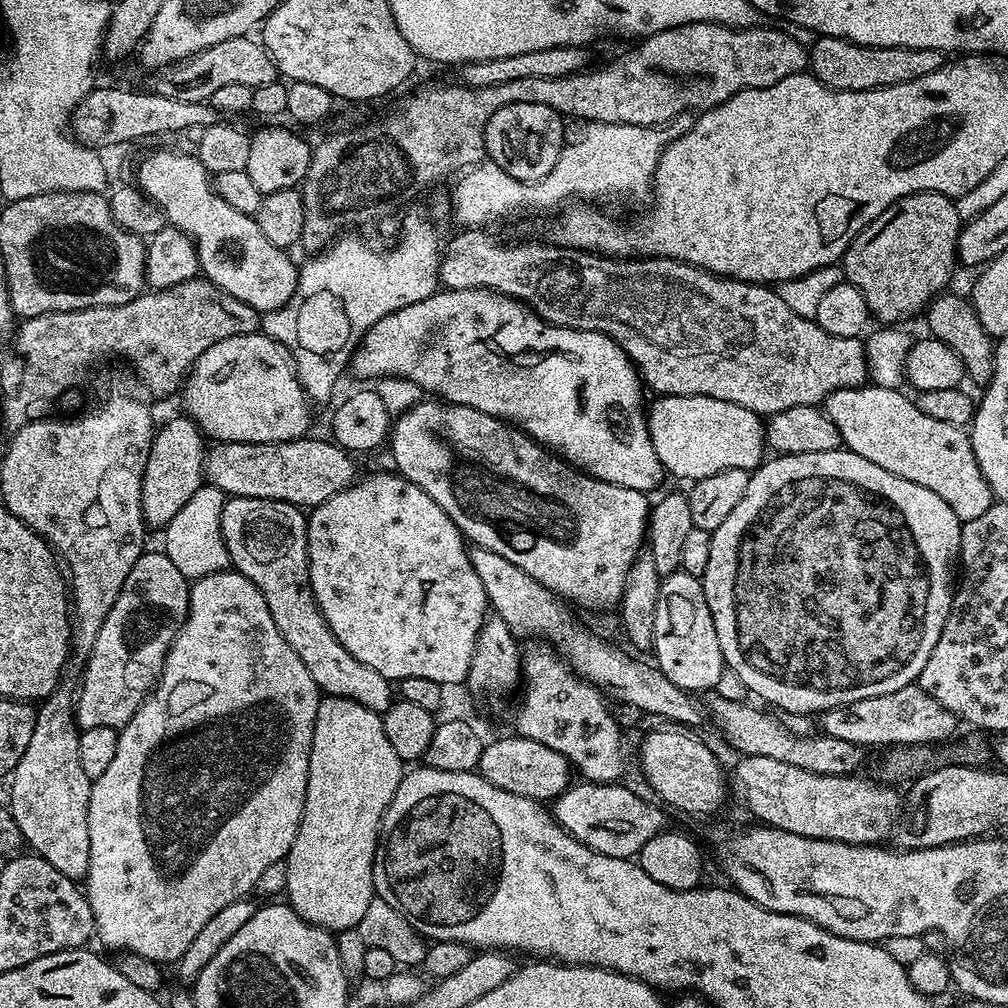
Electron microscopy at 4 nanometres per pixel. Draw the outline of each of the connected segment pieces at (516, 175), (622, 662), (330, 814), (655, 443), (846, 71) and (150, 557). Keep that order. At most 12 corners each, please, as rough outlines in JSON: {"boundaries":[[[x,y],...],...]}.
{"boundaries":[[[502,106],[487,159],[515,180],[549,174],[564,124],[550,106]],[[469,547],[491,611],[609,701],[676,726],[702,708],[647,659],[572,621],[542,582]],[[321,699],[286,900],[333,934],[374,899],[405,771],[381,713]],[[705,396],[646,412],[669,477],[695,482],[766,459],[765,421]],[[817,35],[811,75],[836,92],[934,74],[945,53]],[[167,551],[134,562],[74,705],[119,730],[160,679],[188,620]]]}

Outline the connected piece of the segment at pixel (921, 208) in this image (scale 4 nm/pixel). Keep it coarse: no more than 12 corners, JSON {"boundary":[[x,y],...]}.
{"boundary":[[953,197],[898,198],[852,239],[844,280],[899,325],[949,287]]}

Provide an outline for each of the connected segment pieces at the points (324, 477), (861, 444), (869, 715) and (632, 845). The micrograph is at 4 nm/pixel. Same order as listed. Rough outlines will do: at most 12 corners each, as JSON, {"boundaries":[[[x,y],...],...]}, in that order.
{"boundaries":[[[331,439],[207,449],[225,497],[317,508],[356,483]],[[895,388],[822,407],[847,451],[934,490],[960,521],[994,497],[972,437]],[[916,682],[827,708],[823,735],[865,749],[939,745],[957,716]],[[576,782],[552,817],[578,842],[639,857],[665,831],[655,808],[623,783]]]}

